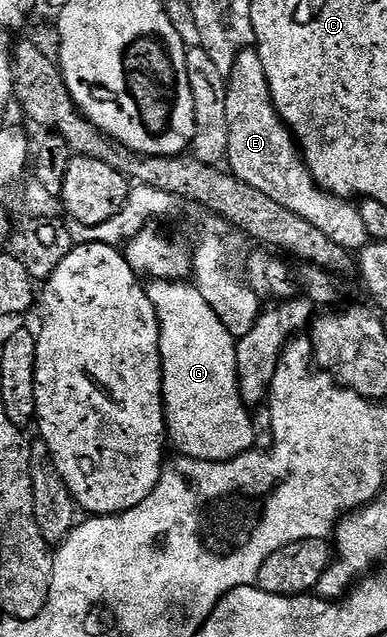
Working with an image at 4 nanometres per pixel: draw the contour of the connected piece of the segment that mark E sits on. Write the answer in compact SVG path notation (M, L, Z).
M256 49L239 53L233 71L227 77L225 104L229 130L228 170L232 171L235 177L239 177L239 181L247 181L247 185L259 189L259 193L279 201L279 205L291 209L291 213L295 213L298 217L304 217L310 225L316 225L321 232L327 233L327 237L331 237L331 241L335 241L335 245L343 245L343 249L354 253L361 252L371 240L366 226L363 225L363 216L359 213L358 204L347 199L338 199L337 196L327 193L315 181L315 177L311 177L309 167L305 164L305 156L301 154L301 149L293 138L293 132L285 126L281 114L275 109L267 77L263 73L263 61L259 61Z

